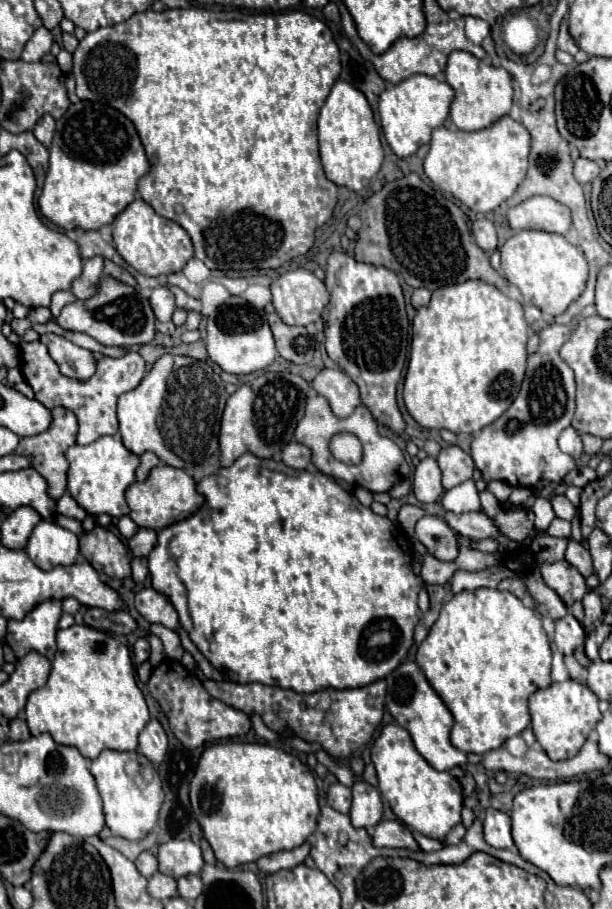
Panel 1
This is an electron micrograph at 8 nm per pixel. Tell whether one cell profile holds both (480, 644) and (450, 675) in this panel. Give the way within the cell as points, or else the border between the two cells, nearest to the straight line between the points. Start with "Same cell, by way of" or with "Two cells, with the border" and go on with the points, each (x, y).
Same cell, by way of (467, 675), (456, 672)

